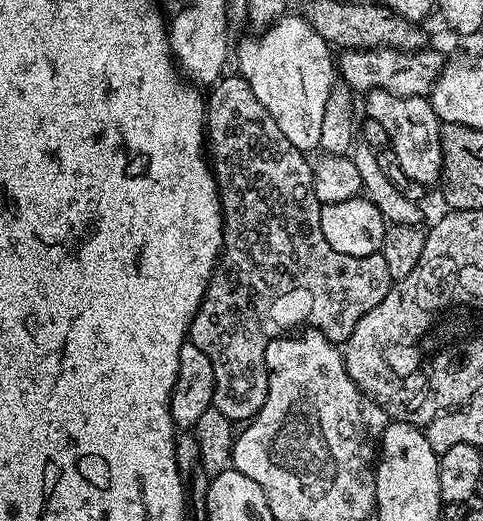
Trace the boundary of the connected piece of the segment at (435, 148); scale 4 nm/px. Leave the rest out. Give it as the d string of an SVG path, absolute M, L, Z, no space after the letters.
M368 91L366 118L378 121L385 129L389 149L397 153L401 169L413 177L413 181L430 185L438 184L443 174L443 150L441 149L441 121L433 109L430 98L414 95L402 99L387 91Z

